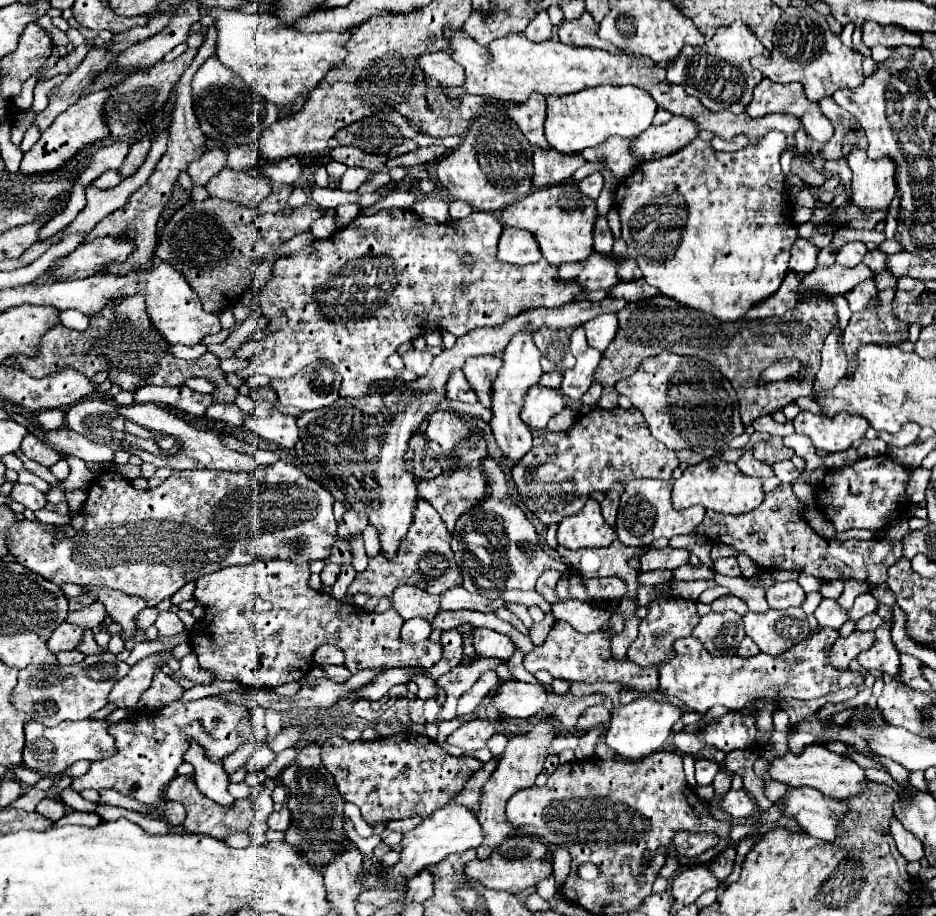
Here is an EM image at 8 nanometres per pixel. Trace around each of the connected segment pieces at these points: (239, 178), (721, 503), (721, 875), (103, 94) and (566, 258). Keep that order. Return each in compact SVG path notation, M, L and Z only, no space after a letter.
M227 168L213 176L205 188L211 198L217 196L221 200L233 200L243 206L261 202L271 192L271 186L263 178L253 178L249 172L233 172Z
M713 456L713 458L705 458L703 462L695 466L687 466L683 476L675 480L673 484L671 502L675 510L683 510L683 508L699 504L707 510L715 510L721 514L741 514L741 512L751 512L753 508L757 508L763 496L765 492L761 488L761 480L741 474L737 464L723 462L719 460L719 456Z
M727 848L725 852L719 854L719 858L715 858L715 860L709 864L709 870L711 870L711 874L713 874L719 882L723 882L723 880L727 880L727 876L731 874L733 864L735 864L735 848Z
M103 88L99 92L91 92L85 98L79 98L73 106L69 106L63 114L55 118L55 122L41 134L41 138L35 142L35 146L25 152L21 160L21 172L23 174L37 174L37 172L53 172L65 164L71 156L77 154L85 144L105 140L109 136L109 128L105 124L103 106L109 100L109 88Z
M565 180L563 184L557 184L553 188L543 188L527 194L517 204L505 208L501 212L501 220L505 222L505 226L529 230L539 242L545 260L555 266L563 262L583 262L593 254L593 226L597 220L595 202L581 196L573 180Z

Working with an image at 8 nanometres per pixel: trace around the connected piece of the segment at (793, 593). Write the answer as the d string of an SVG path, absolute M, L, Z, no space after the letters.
M777 582L767 592L765 598L771 608L785 610L789 606L801 606L805 600L805 592L797 582Z

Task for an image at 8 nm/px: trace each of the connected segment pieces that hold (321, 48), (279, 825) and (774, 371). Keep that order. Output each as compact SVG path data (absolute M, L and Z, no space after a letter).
M223 8L203 12L215 16L219 62L231 68L267 102L277 106L293 106L301 94L309 94L317 88L329 70L339 68L348 54L345 44L357 29L342 34L305 34L293 26L283 26L269 14L243 14Z
M283 806L279 812L271 812L267 824L269 824L271 830L285 832L285 828L289 828L289 810Z
M779 360L777 364L771 364L769 368L763 370L761 382L769 380L783 380L787 376L795 376L799 372L799 362L797 360Z

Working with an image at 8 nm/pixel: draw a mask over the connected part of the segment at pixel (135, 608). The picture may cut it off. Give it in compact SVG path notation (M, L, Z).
M83 586L85 594L93 594L97 602L105 606L105 610L111 614L115 622L123 626L121 638L129 638L135 632L135 614L143 610L147 604L145 600L137 600L137 596L127 596L113 588L99 588L99 586Z

